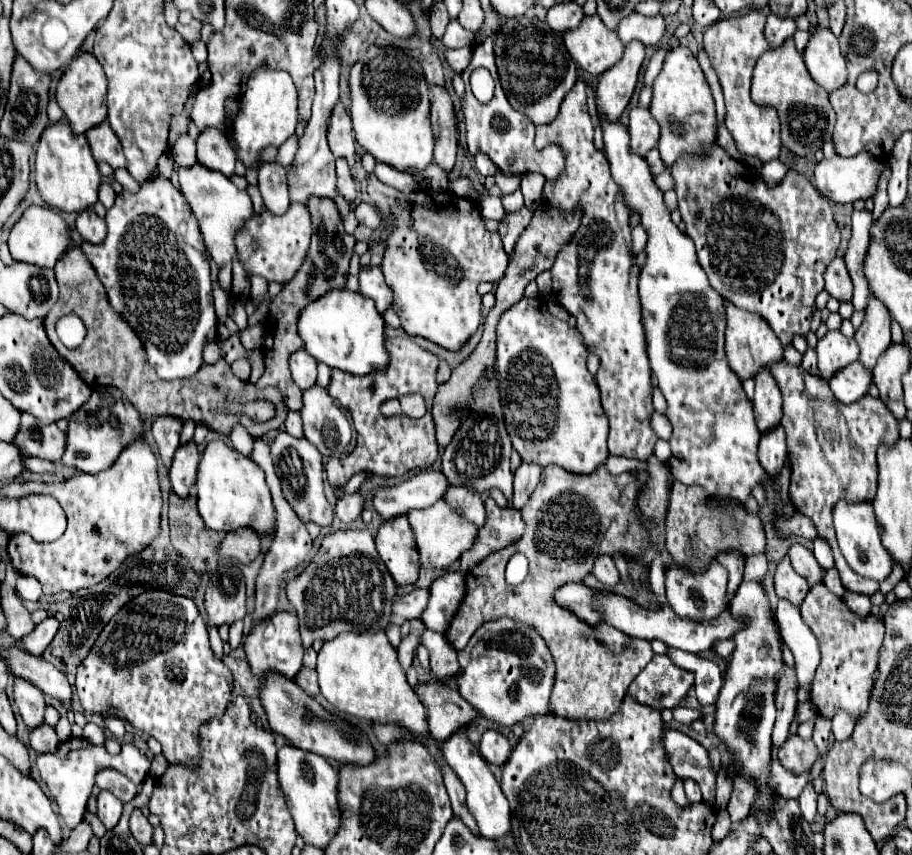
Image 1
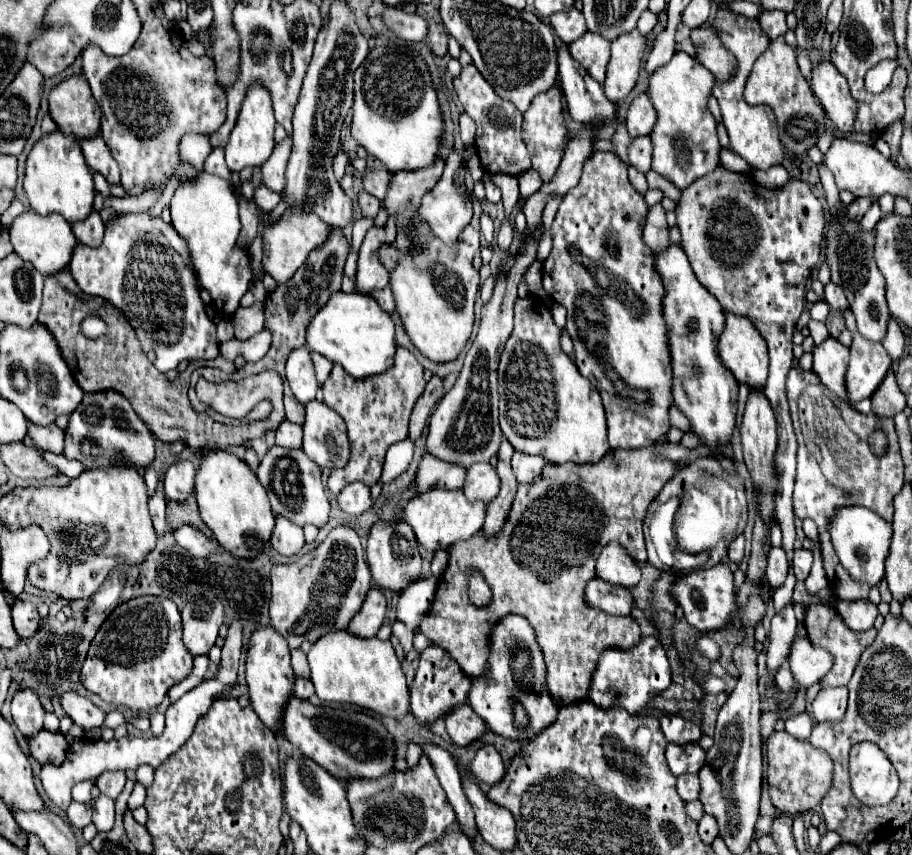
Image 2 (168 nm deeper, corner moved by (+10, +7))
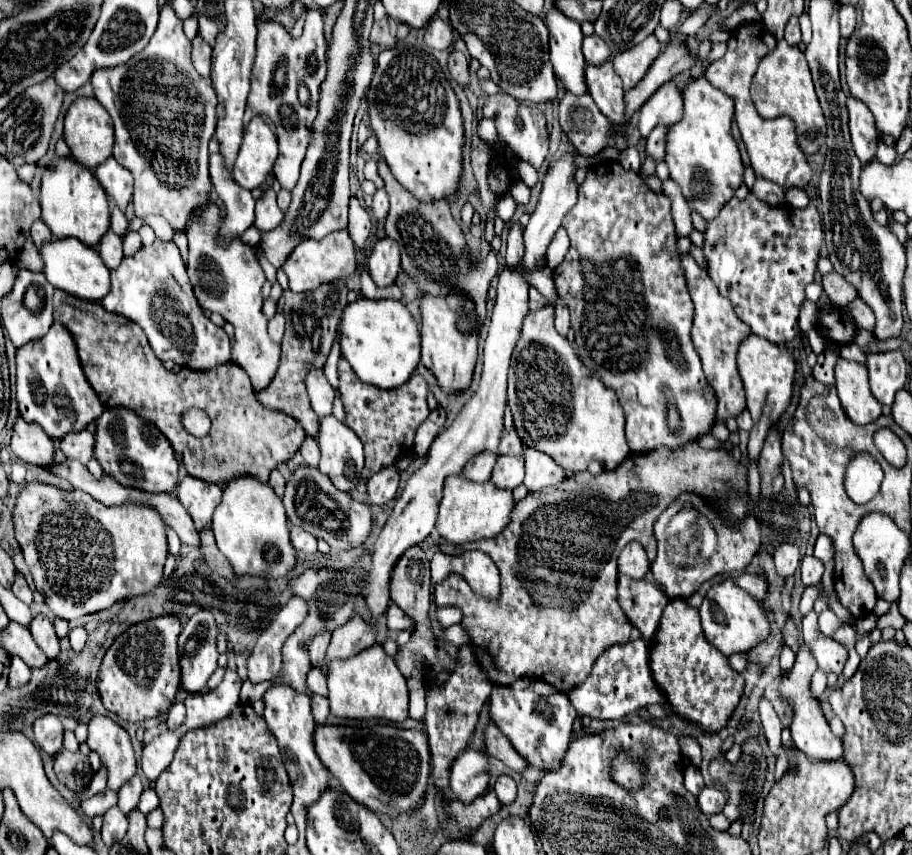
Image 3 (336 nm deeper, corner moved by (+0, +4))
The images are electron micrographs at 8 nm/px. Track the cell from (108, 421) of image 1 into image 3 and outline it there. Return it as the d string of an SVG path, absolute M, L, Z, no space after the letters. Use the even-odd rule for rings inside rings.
M108 407L98 419L94 457L102 465L104 473L118 479L126 487L134 487L148 493L172 493L178 485L178 461L170 441L152 423L132 415L124 407Z

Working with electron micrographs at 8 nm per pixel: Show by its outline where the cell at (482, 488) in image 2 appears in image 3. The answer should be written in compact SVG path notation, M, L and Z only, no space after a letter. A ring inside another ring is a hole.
M500 455L490 481L500 489L514 489L524 481L524 455Z

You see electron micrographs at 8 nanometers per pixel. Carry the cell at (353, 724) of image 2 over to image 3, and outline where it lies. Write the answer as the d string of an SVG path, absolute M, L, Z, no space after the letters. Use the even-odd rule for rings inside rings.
M362 721L360 727L318 725L314 741L316 753L332 777L366 809L378 811L378 815L388 819L400 819L424 803L430 781L430 745L426 731Z

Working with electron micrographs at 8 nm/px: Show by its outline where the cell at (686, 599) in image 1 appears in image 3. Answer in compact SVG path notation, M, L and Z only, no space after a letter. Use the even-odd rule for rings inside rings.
M726 579L706 593L704 603L700 605L700 617L706 639L726 657L734 653L748 653L770 635L770 621L762 605L752 595L746 595L746 591L736 587L732 579Z

